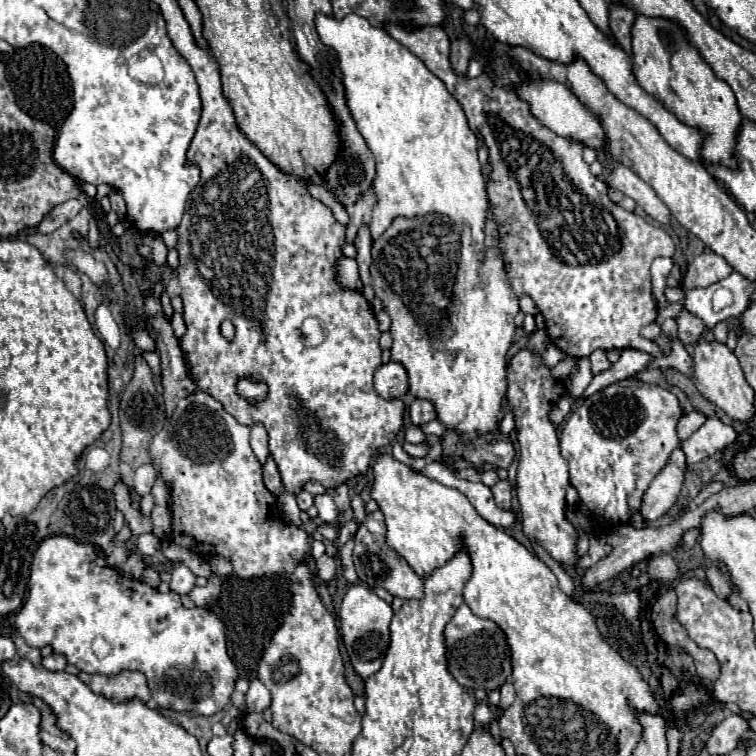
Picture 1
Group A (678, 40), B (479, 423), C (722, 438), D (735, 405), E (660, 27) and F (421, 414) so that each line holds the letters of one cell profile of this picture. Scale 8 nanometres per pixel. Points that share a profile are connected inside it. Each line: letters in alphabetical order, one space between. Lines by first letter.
A E
B
C
D
F

